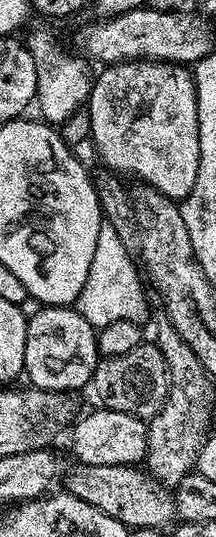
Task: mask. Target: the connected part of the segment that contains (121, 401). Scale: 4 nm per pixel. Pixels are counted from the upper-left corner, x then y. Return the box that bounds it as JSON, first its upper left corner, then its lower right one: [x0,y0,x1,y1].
[87,343,168,419]

